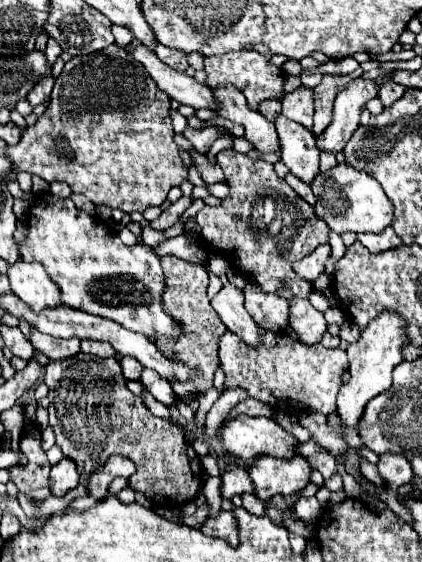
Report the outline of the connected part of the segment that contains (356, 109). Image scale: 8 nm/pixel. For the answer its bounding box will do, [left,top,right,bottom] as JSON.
[316,77,378,155]

